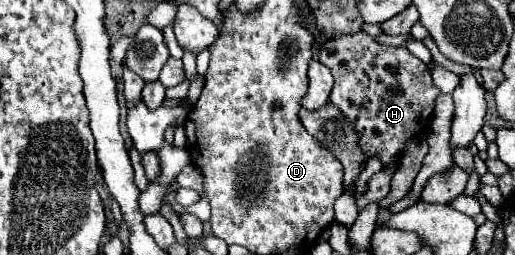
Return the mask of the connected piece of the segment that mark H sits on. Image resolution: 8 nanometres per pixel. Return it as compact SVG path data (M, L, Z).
M364 30L328 40L318 58L332 70L334 88L330 102L356 126L364 152L378 154L384 164L398 162L410 138L424 138L426 124L434 110L434 98L440 94L432 86L430 70L406 46L386 46L376 42Z

